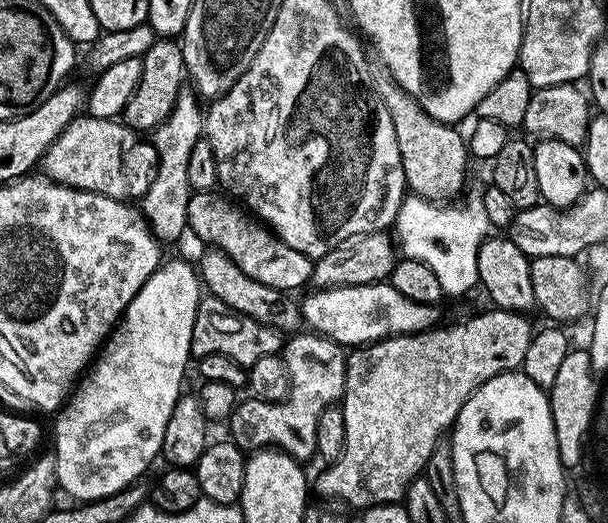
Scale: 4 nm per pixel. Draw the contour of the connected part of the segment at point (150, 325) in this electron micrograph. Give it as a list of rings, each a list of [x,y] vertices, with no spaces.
[[[166,259],[156,272],[147,278],[147,282],[131,298],[131,302],[126,306],[125,311],[121,313],[121,319],[117,321],[112,332],[109,333],[103,347],[98,351],[91,367],[80,377],[79,383],[74,387],[70,397],[61,405],[56,413],[57,425],[53,428],[53,448],[52,455],[57,458],[57,486],[63,493],[66,492],[73,502],[92,502],[99,498],[107,498],[119,490],[126,488],[128,484],[140,481],[141,476],[149,468],[149,463],[153,459],[161,456],[161,447],[163,446],[163,430],[167,430],[167,418],[171,418],[171,410],[175,410],[175,402],[183,394],[181,383],[185,380],[185,367],[191,364],[191,330],[195,326],[197,317],[197,307],[201,305],[203,299],[203,285],[199,279],[199,272],[196,267],[193,268],[185,260]]]

